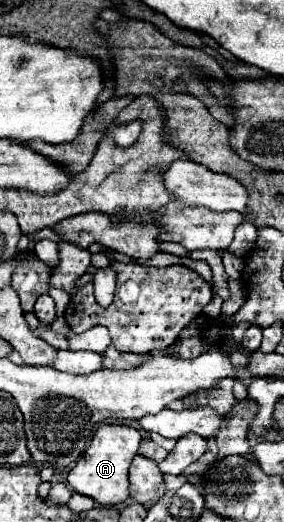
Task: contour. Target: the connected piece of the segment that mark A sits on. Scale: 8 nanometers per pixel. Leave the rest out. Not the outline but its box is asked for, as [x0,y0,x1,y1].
[68,423,140,505]

